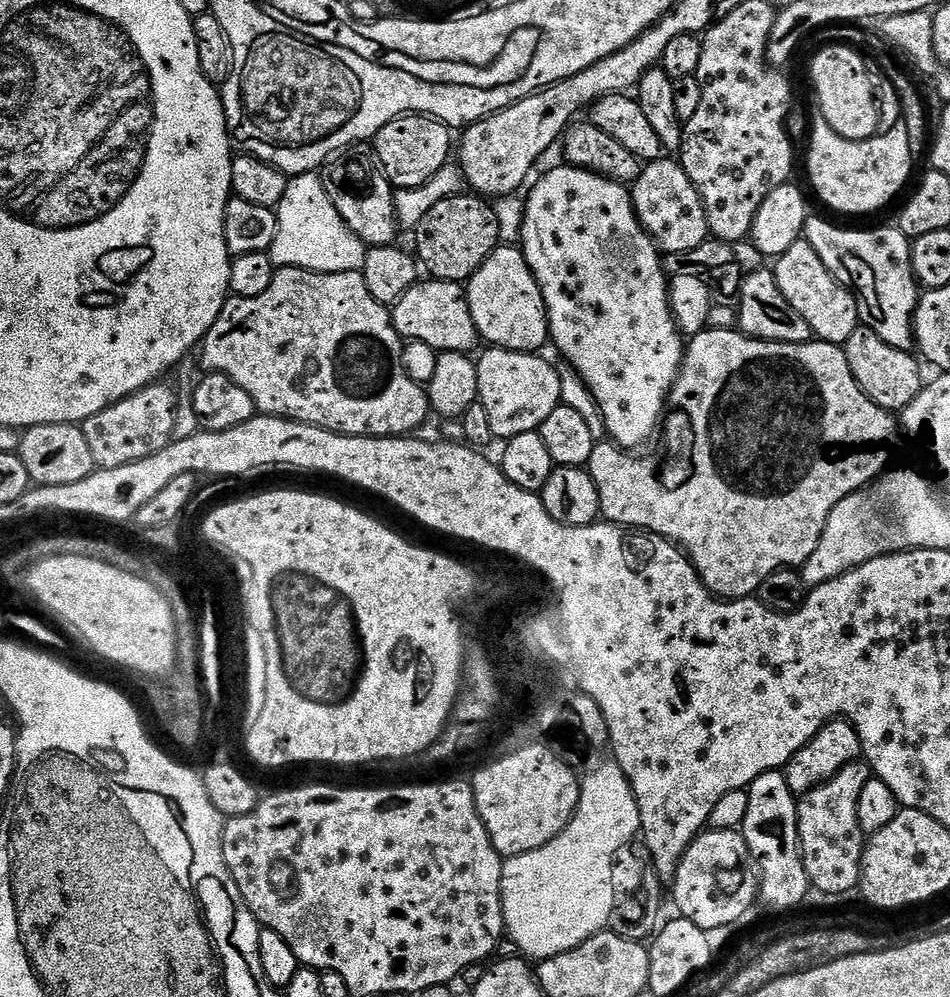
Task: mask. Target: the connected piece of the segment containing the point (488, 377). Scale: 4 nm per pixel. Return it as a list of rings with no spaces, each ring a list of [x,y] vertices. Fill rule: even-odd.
[[[489,347],[488,352],[478,356],[476,369],[478,370],[478,403],[486,406],[486,415],[490,421],[490,430],[497,441],[507,442],[518,434],[526,434],[540,429],[542,422],[550,418],[550,414],[562,402],[560,396],[564,388],[560,385],[560,376],[556,368],[548,360],[543,360],[543,355],[535,352],[515,352],[505,348]]]

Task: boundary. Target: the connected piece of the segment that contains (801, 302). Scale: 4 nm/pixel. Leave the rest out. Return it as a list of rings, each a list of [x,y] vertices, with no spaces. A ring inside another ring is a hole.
[[[807,238],[794,242],[794,246],[790,246],[790,250],[786,250],[786,254],[782,254],[775,264],[778,290],[782,290],[782,294],[786,294],[786,302],[790,302],[790,306],[794,306],[794,310],[806,318],[815,339],[843,346],[850,334],[861,327],[860,311],[851,287],[837,282]]]

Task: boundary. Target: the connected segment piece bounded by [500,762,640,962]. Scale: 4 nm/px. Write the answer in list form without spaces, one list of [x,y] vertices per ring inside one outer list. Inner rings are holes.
[[[609,762],[609,764],[598,765],[588,777],[583,777],[580,786],[580,804],[576,808],[576,815],[573,816],[567,828],[565,828],[559,836],[555,836],[546,846],[542,846],[533,852],[522,854],[521,856],[509,856],[504,860],[504,873],[502,874],[502,890],[500,891],[500,897],[504,903],[504,927],[506,929],[507,939],[509,941],[512,939],[513,942],[525,952],[521,952],[525,957],[539,962],[542,960],[549,960],[551,956],[557,956],[563,952],[574,950],[579,944],[586,942],[591,936],[596,935],[597,932],[605,931],[605,929],[609,927],[612,919],[612,911],[614,910],[614,866],[616,865],[616,858],[635,841],[632,840],[635,836],[637,839],[639,832],[640,807],[636,801],[636,796],[632,792],[632,783],[628,781],[626,774],[620,769],[619,764]]]

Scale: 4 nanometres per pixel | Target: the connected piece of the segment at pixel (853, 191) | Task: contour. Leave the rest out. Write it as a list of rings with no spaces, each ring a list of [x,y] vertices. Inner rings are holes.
[[[813,116],[808,176],[817,198],[826,207],[848,216],[864,216],[886,207],[907,186],[914,161],[910,154],[910,137],[902,122],[865,140],[851,140],[834,131],[824,116]]]

